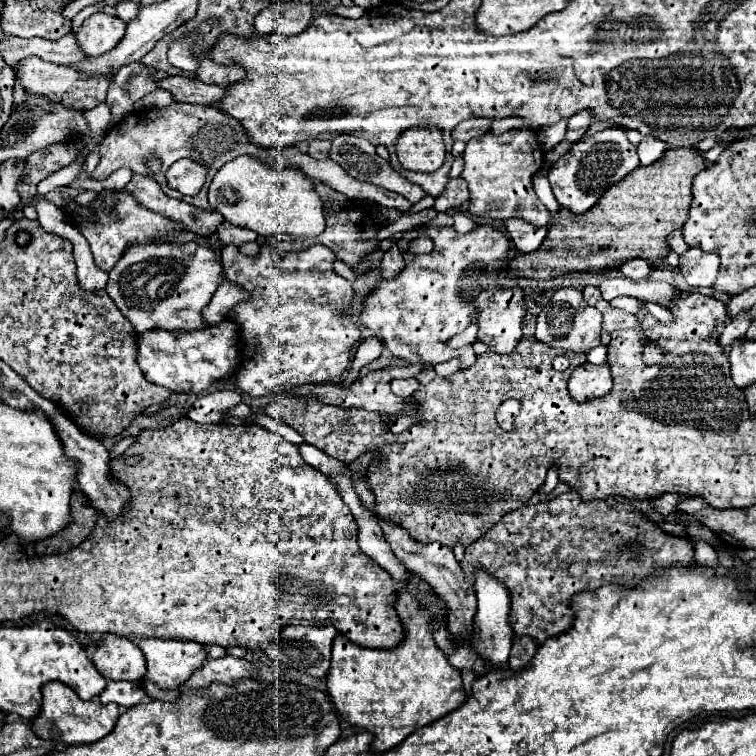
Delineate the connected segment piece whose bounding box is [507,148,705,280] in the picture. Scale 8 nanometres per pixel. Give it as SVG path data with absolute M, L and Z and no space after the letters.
M679 148L679 150L667 150L661 160L657 160L651 166L639 166L631 176L625 176L619 184L609 188L601 198L595 208L587 210L585 214L577 216L569 212L567 208L561 208L559 212L553 214L553 224L549 226L549 234L543 240L541 248L531 254L517 254L507 268L507 274L511 278L535 278L535 280L549 280L557 278L561 274L569 272L607 272L619 268L623 262L633 260L633 258L643 258L651 264L665 260L669 254L667 246L667 236L677 228L681 230L687 212L691 206L691 182L695 174L699 174L705 168L703 154L699 154L693 148Z

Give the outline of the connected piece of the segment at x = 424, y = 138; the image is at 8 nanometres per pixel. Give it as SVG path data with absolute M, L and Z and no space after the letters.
M413 128L397 140L397 156L405 170L435 172L445 160L443 138L437 128Z

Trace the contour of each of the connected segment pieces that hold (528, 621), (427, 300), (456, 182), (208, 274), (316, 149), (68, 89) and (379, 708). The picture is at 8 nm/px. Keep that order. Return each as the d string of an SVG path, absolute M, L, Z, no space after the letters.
M565 492L555 496L549 502L539 504L525 504L515 512L509 512L487 532L481 536L471 548L465 550L465 560L461 568L467 580L473 584L475 570L483 568L489 574L497 576L509 592L511 592L511 628L515 634L527 634L543 644L547 638L565 632L573 622L573 612L569 610L569 600L573 594L583 590L597 590L603 584L619 584L619 586L635 586L641 580L649 578L655 568L669 568L669 566L693 566L693 548L687 538L671 536L657 526L653 526L645 514L631 508L629 502L615 502L609 506L605 500L583 502L579 500L577 492Z
M477 226L469 234L459 234L453 228L425 228L423 230L435 244L431 254L419 254L411 258L405 266L405 270L393 278L393 280L381 280L379 286L367 296L363 312L361 312L361 324L371 330L383 344L389 348L389 352L401 360L407 360L409 364L439 364L447 362L451 358L461 360L461 368L469 368L475 362L475 352L471 346L453 350L447 346L447 342L463 332L463 328L469 326L469 320L473 312L479 312L479 340L487 344L497 354L509 354L517 342L521 340L521 320L527 314L525 298L519 288L511 290L499 290L495 286L497 274L489 276L489 270L499 272L501 264L507 260L509 252L509 240L501 230L493 230L491 226Z
M453 178L447 182L445 192L435 200L435 210L447 210L451 206L461 206L463 202L469 200L469 190L467 190L467 182L463 178Z
M135 242L131 244L125 254L119 258L115 268L109 272L107 282L107 294L127 316L127 320L133 324L133 328L141 334L147 330L199 330L203 328L201 310L209 304L213 292L223 282L223 262L221 262L221 248L217 250L211 244L205 242Z
M309 140L307 152L315 160L327 160L329 158L329 152L331 152L331 144L323 144L321 140Z
M25 58L15 64L15 78L21 82L25 92L35 94L35 96L45 96L51 102L61 102L65 108L75 108L75 110L91 110L105 102L109 80L107 78L83 78L77 70L71 66L57 66L57 64L47 64L45 60L35 60L35 58Z
M411 574L413 584L397 590L395 612L405 628L399 646L391 650L373 650L353 644L341 634L333 640L333 658L327 672L327 692L333 698L337 714L353 726L375 734L373 752L387 752L403 742L417 728L423 728L459 708L467 696L461 684L461 672L453 668L447 656L433 640L431 618L447 618L449 608L437 592Z

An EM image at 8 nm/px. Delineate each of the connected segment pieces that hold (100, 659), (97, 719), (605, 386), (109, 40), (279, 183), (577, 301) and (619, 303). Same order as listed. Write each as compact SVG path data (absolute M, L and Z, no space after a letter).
M103 634L93 652L95 668L107 680L141 680L147 672L143 652L117 634Z
M47 682L43 692L43 702L39 716L31 720L31 730L41 740L51 742L63 742L67 746L71 744L91 744L107 736L119 718L119 706L117 704L101 704L99 700L81 700L67 684L63 682Z
M581 364L571 372L569 394L573 400L593 400L605 396L611 390L611 372L607 364Z
M97 12L89 16L83 26L75 32L75 40L79 50L91 58L91 56L101 56L115 48L119 40L123 38L125 32L125 22L121 22L115 16Z
M239 156L231 162L227 162L213 178L209 190L207 190L209 204L223 214L223 218L239 228L249 228L257 232L259 236L277 236L277 234L293 234L293 236L319 236L325 228L323 218L323 202L319 194L313 190L313 184L309 178L301 172L271 172L271 168L263 168L259 160L251 156Z
M561 288L557 290L545 308L541 308L541 314L537 318L537 332L535 336L553 348L563 350L577 350L577 352L589 352L591 348L599 346L599 332L601 332L601 312L587 306L583 300L583 292L575 288Z
M623 296L623 298L615 298L615 300L611 300L609 304L615 306L615 308L619 308L619 310L631 312L631 314L637 314L637 312L641 310L641 302L635 300L635 298L627 298L627 296Z

